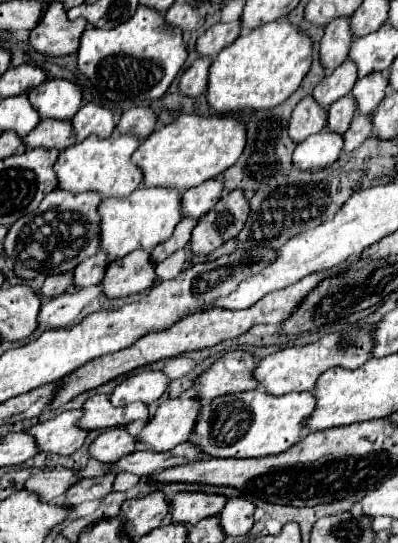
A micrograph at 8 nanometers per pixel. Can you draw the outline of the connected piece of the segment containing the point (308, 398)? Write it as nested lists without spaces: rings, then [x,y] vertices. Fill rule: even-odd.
[[[261,388],[217,396],[201,404],[191,444],[211,458],[259,458],[281,454],[307,430],[301,430],[301,418],[311,414],[315,398],[309,392],[269,396]]]

